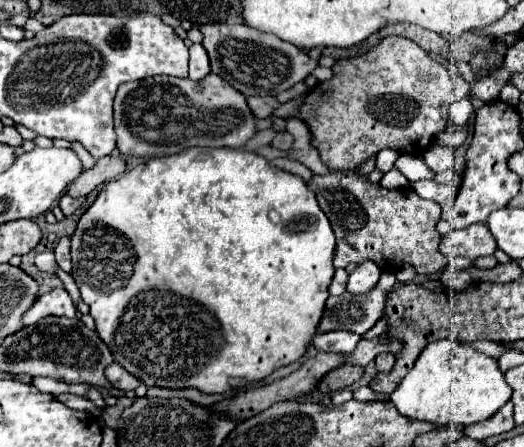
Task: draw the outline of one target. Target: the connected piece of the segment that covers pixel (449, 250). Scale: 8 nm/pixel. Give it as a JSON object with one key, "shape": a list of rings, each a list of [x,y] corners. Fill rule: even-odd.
{"shape":[[[472,224],[462,230],[452,230],[440,242],[440,252],[448,256],[448,260],[456,256],[466,256],[470,260],[478,256],[494,254],[496,240],[490,234],[486,224]]]}

